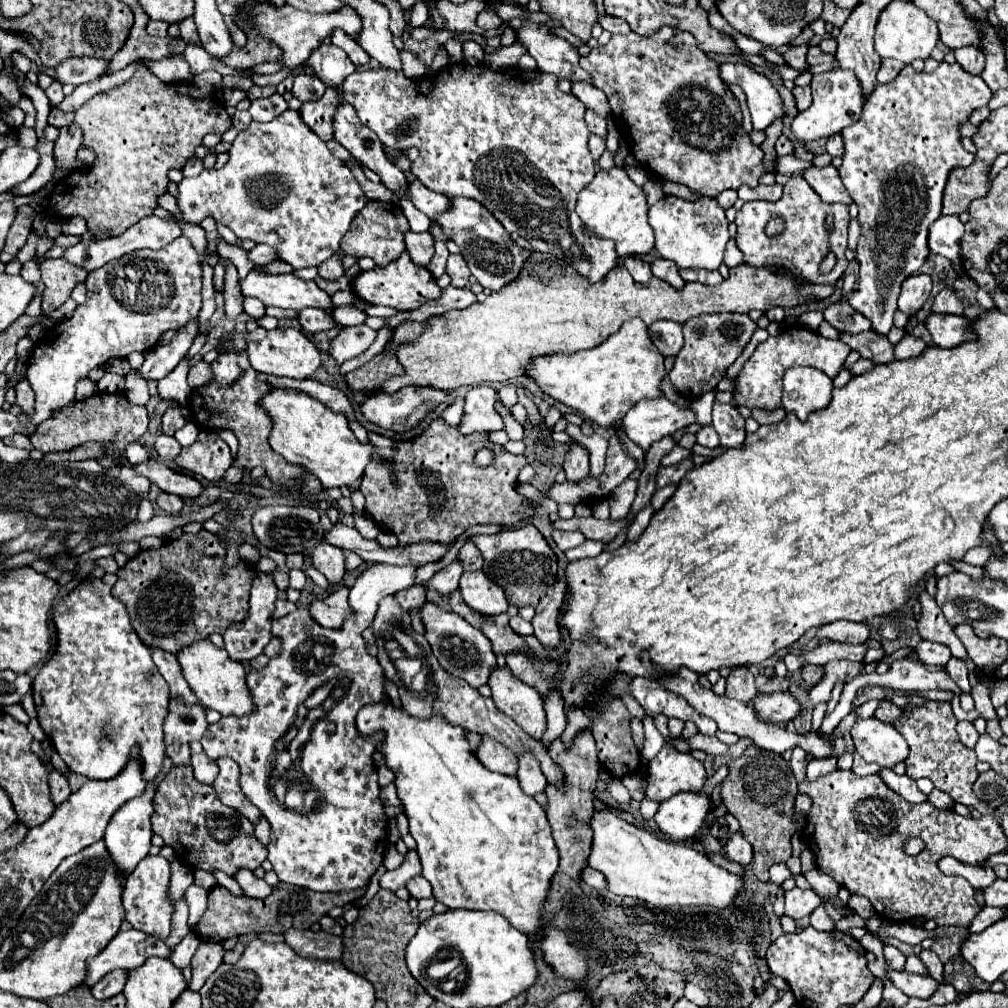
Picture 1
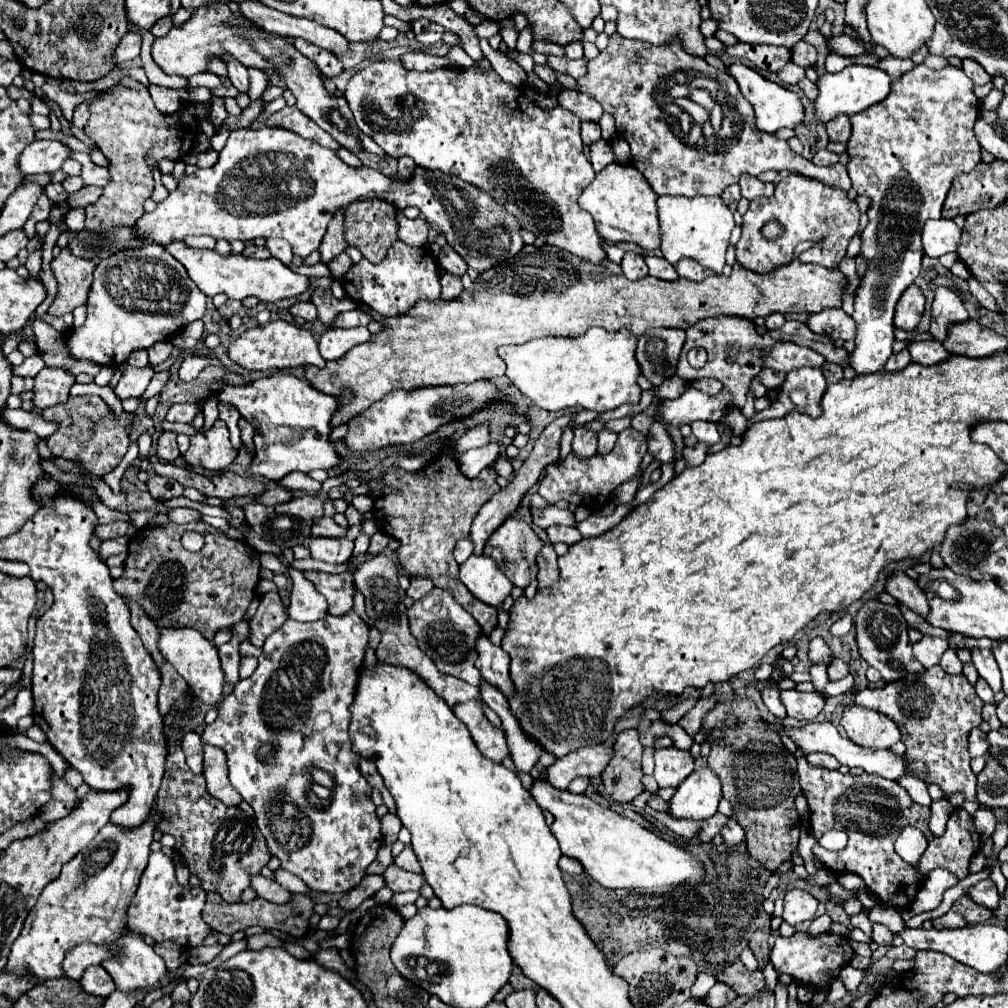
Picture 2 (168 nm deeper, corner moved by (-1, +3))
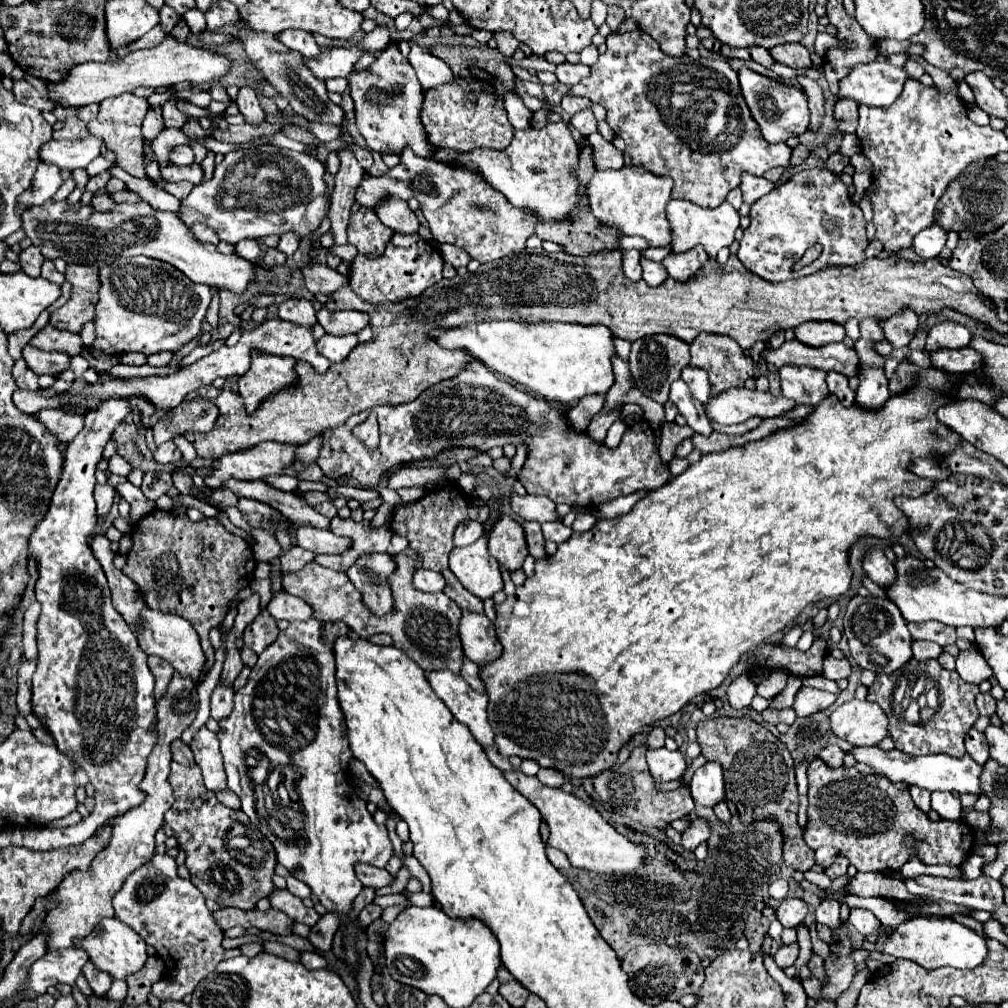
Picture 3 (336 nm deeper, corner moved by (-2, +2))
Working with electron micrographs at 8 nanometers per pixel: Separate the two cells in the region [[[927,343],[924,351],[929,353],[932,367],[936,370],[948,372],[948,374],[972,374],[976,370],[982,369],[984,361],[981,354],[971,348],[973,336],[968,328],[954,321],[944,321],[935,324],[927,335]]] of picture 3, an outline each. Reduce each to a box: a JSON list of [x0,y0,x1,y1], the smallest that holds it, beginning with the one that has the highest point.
[[924,321,973,352],[929,345,984,374]]

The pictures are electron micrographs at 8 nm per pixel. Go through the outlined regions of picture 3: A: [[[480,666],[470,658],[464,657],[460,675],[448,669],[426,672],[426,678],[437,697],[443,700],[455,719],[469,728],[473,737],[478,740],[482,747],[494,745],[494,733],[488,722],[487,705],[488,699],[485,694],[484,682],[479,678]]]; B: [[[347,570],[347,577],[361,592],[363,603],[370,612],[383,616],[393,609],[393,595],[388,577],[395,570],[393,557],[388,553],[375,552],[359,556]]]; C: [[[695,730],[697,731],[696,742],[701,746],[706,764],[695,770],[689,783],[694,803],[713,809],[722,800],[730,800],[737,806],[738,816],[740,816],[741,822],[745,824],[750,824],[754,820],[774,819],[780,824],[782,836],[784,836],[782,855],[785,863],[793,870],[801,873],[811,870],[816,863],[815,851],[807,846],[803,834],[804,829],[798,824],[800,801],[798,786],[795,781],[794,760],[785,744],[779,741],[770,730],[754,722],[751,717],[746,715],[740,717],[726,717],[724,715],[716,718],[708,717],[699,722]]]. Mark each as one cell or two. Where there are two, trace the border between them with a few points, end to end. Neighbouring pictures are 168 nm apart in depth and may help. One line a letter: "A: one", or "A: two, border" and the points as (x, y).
A: two, border (460, 674), (472, 687), (484, 693)
B: one
C: two, border (706, 761), (715, 760), (721, 766), (725, 798)

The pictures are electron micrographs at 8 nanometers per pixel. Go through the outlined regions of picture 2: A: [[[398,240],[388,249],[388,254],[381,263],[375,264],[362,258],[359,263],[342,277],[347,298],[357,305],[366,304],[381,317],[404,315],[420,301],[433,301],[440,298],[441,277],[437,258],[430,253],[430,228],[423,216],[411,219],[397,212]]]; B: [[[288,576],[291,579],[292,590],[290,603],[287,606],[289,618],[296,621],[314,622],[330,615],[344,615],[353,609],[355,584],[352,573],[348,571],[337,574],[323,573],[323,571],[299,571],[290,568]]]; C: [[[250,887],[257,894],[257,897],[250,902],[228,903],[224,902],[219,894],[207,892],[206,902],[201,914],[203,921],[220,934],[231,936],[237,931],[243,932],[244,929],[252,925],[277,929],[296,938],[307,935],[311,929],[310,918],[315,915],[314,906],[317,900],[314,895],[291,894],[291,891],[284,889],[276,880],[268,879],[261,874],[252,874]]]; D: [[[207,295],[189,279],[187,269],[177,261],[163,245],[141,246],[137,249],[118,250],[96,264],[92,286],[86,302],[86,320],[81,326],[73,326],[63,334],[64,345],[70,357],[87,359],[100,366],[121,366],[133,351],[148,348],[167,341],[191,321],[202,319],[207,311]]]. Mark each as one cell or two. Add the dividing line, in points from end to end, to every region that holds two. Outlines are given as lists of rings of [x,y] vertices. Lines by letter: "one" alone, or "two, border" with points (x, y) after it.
A: two, border (398, 240), (411, 246), (428, 246)
B: two, border (304, 572), (305, 576), (326, 600), (328, 613)
C: two, border (291, 894), (289, 899), (283, 903), (272, 902), (257, 896)
D: one

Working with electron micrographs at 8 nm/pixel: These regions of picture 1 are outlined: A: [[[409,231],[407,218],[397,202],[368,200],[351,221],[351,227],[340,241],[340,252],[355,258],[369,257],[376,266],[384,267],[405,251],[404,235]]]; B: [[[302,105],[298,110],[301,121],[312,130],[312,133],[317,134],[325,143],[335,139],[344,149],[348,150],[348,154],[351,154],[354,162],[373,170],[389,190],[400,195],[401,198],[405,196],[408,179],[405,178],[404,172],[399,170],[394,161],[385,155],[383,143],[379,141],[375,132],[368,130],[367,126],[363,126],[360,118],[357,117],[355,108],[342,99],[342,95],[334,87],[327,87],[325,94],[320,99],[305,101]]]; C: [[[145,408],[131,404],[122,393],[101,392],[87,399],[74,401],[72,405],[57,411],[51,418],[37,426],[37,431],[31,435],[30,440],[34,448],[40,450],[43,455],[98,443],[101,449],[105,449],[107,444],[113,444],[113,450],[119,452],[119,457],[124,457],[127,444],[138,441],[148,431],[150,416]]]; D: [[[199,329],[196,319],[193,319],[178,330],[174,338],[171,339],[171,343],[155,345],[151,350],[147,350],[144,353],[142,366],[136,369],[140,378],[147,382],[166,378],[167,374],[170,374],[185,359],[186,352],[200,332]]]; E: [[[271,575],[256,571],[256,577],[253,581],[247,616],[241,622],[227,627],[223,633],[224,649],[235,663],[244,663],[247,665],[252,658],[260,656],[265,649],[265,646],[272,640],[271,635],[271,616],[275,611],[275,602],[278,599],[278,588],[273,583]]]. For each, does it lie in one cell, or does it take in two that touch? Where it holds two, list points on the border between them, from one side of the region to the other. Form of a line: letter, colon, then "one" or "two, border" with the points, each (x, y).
A: one
B: two, border (342, 100), (335, 107), (331, 118), (332, 135), (334, 138)
C: one
D: one
E: one

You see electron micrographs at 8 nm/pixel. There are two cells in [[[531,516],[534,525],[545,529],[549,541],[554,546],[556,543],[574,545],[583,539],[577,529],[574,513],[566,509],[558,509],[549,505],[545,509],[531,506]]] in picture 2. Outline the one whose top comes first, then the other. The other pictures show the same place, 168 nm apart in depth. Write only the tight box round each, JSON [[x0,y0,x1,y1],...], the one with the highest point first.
[[531,505,577,529],[545,525,583,546]]

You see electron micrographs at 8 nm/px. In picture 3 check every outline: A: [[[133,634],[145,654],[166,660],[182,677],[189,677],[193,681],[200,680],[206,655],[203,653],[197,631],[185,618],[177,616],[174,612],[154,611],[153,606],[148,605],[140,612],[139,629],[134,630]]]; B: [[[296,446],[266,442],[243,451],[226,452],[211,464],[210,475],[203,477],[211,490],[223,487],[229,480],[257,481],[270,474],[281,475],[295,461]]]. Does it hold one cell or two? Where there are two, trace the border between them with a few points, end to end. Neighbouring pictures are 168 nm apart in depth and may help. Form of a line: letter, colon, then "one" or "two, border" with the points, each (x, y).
A: one
B: one

